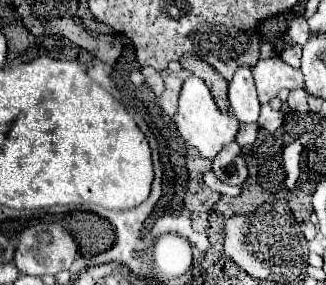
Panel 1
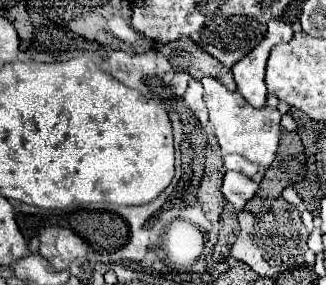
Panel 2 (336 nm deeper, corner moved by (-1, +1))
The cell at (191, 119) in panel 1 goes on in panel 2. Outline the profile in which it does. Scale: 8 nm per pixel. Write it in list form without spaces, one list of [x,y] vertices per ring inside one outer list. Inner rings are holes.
[[[202,78],[200,80],[204,86],[204,102],[208,106],[208,122],[214,128],[214,134],[218,138],[218,144],[222,152],[228,154],[240,154],[246,160],[268,168],[274,160],[274,152],[278,148],[278,138],[280,138],[280,118],[282,114],[272,108],[252,108],[240,92],[230,92],[226,86],[222,86],[216,78]]]

